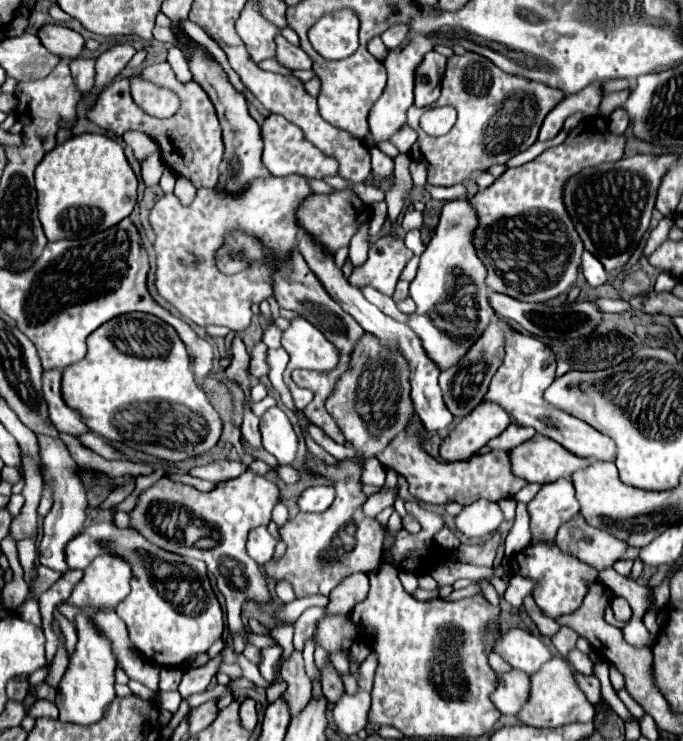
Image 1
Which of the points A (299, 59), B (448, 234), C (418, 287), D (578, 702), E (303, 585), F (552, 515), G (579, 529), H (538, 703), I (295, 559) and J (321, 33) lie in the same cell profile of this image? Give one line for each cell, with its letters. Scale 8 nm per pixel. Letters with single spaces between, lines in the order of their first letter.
A
B C
D H
E I
F
G
J

